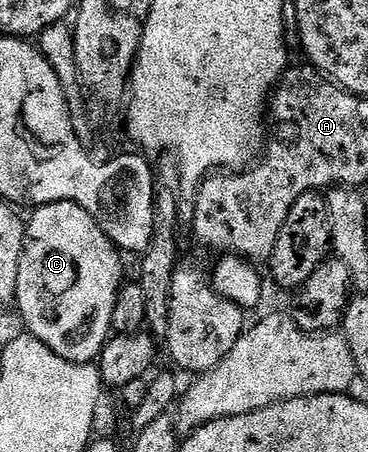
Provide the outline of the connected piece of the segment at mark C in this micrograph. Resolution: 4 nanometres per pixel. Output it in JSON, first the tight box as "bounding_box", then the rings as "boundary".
{"bounding_box":[16,203,124,364],"boundary":[[[56,203],[39,207],[28,219],[28,238],[22,258],[16,266],[16,311],[22,316],[29,334],[43,342],[64,361],[93,364],[101,356],[112,335],[112,313],[116,309],[118,290],[124,282],[122,259],[118,247],[102,231],[99,222],[77,203]]]}

